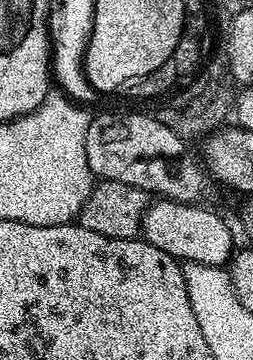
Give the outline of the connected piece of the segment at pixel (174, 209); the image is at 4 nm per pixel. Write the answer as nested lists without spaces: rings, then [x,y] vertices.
[[[156,199],[144,212],[142,222],[143,240],[149,241],[158,251],[175,257],[183,263],[193,261],[203,265],[227,266],[232,260],[234,246],[228,225],[212,209],[203,209],[200,203]]]

